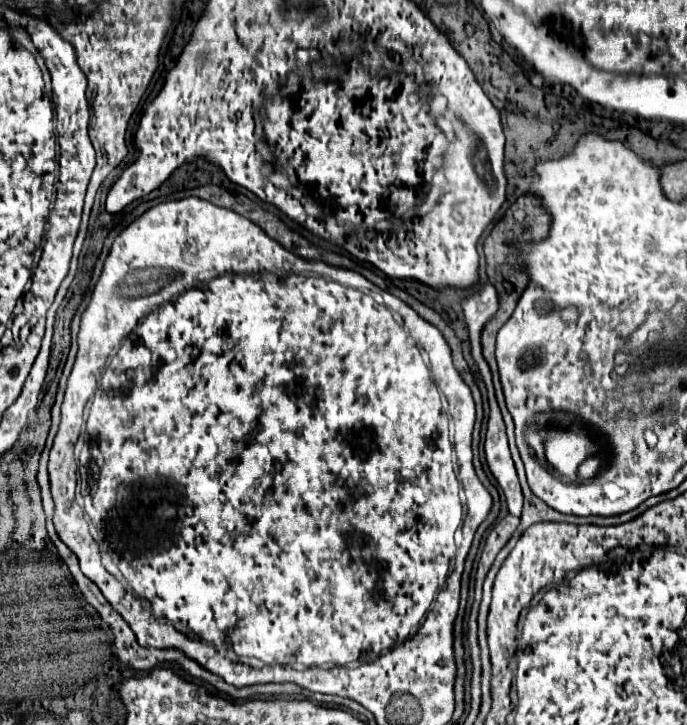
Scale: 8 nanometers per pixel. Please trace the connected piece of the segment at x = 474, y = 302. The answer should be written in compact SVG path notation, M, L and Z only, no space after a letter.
M487 283L477 295L465 299L461 305L463 305L465 323L469 327L469 339L471 339L473 359L477 361L481 373L491 373L489 371L489 365L483 359L483 353L481 353L481 333L483 333L485 325L499 311L499 295L497 295L497 289L491 283Z

